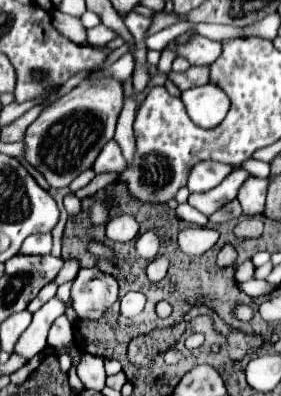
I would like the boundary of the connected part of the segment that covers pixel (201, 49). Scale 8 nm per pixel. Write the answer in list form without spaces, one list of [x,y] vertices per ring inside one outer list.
[[[196,34],[188,44],[184,46],[176,46],[174,42],[168,44],[170,48],[174,48],[178,52],[178,56],[184,56],[190,60],[192,66],[204,66],[204,64],[212,64],[220,52],[222,52],[222,42],[214,42],[208,40],[200,34]]]

